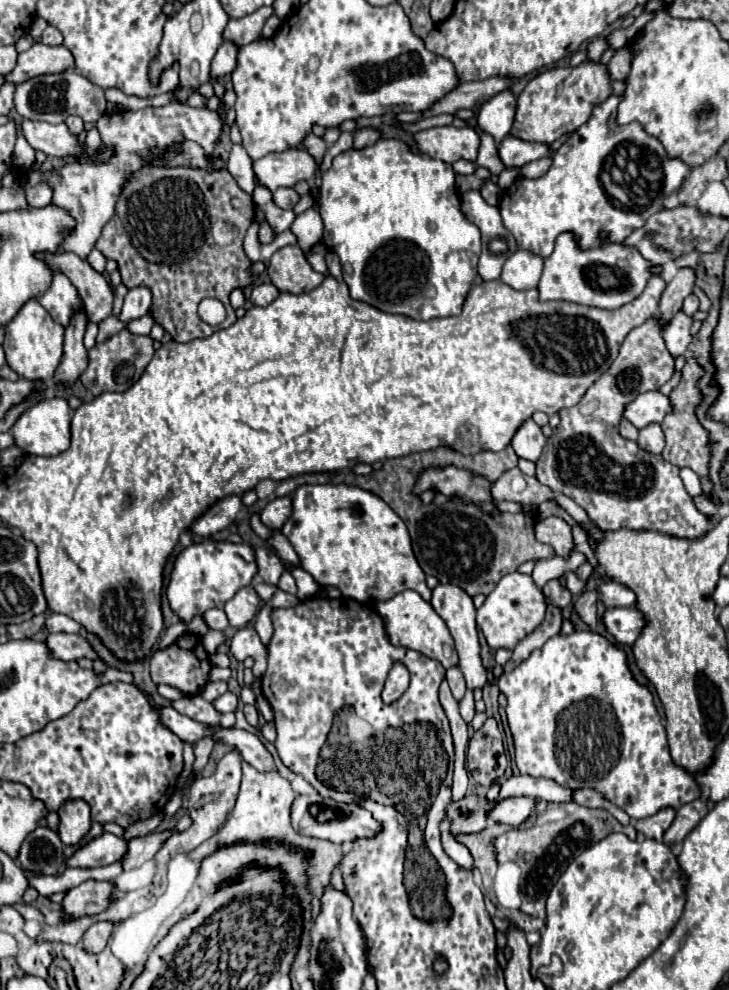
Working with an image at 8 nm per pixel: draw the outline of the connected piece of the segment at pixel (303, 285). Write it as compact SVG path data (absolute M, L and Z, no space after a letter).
M286 245L278 249L268 263L268 277L270 283L280 293L306 293L318 287L324 281L324 275L314 271L306 257L302 255L302 249L296 245Z

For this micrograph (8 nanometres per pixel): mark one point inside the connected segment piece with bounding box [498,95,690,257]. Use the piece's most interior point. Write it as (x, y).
(568, 199)

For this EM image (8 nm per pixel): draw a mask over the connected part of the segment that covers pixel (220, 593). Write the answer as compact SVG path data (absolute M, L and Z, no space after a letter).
M204 541L190 545L180 551L174 561L170 581L166 585L166 599L172 611L182 617L188 625L194 615L204 615L212 607L224 607L242 587L250 585L256 575L256 557L254 549L246 543L226 543L226 541Z

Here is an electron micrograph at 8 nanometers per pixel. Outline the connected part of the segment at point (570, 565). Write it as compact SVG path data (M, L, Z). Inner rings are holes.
M572 553L568 561L558 555L554 555L550 559L540 559L534 565L532 579L536 581L538 587L544 587L550 579L560 579L566 571L576 571L576 567L584 561L586 561L586 557L582 553Z

